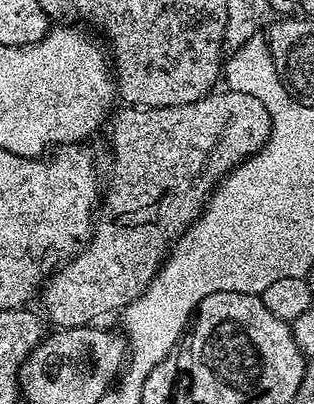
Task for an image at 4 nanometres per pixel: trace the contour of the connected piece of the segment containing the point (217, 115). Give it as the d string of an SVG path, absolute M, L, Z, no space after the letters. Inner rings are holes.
M216 90L189 105L127 105L122 108L124 111L116 110L110 116L115 172L111 175L111 184L108 187L106 184L105 194L101 199L101 212L91 232L91 240L78 255L66 260L41 288L42 314L48 320L51 318L56 328L85 327L92 321L99 321L102 315L107 315L110 311L119 313L129 306L153 281L169 244L198 218L207 196L219 182L221 171L207 166L210 163L224 163L224 168L230 169L244 159L250 159L266 145L271 132L271 115L265 105L261 105L257 97L249 97L249 93L222 90Z

